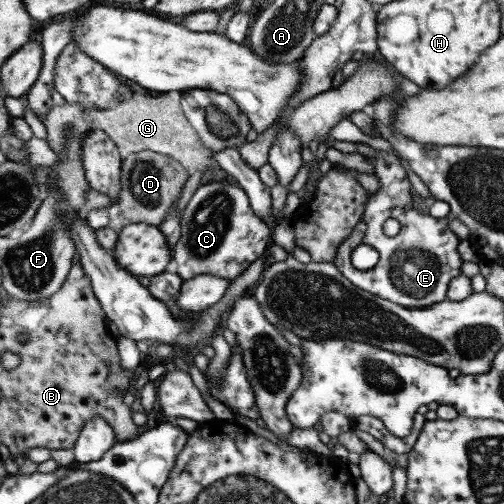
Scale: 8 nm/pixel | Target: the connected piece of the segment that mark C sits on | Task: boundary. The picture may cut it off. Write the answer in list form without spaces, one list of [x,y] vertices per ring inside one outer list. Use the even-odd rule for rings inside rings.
[[[227,181],[199,185],[186,209],[181,212],[181,237],[173,250],[173,259],[178,264],[177,276],[184,282],[199,275],[213,275],[230,282],[240,277],[251,264],[267,254],[272,240],[272,230],[250,207],[248,196],[242,187]]]

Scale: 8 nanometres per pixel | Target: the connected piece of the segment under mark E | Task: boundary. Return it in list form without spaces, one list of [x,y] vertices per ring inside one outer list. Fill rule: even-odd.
[[[375,150],[375,152],[378,159],[372,160],[376,164],[376,171],[373,174],[378,177],[382,186],[376,194],[369,196],[363,220],[352,230],[352,234],[342,244],[338,244],[337,258],[334,258],[332,263],[345,278],[350,280],[351,284],[400,306],[425,307],[442,302],[447,298],[450,282],[458,276],[462,276],[461,265],[463,260],[457,249],[461,239],[450,230],[446,218],[433,218],[429,214],[421,214],[412,208],[413,199],[410,193],[413,193],[413,188],[405,169],[394,154],[378,150]],[[360,244],[368,244],[380,253],[378,264],[370,270],[357,270],[351,262],[352,251]]]

